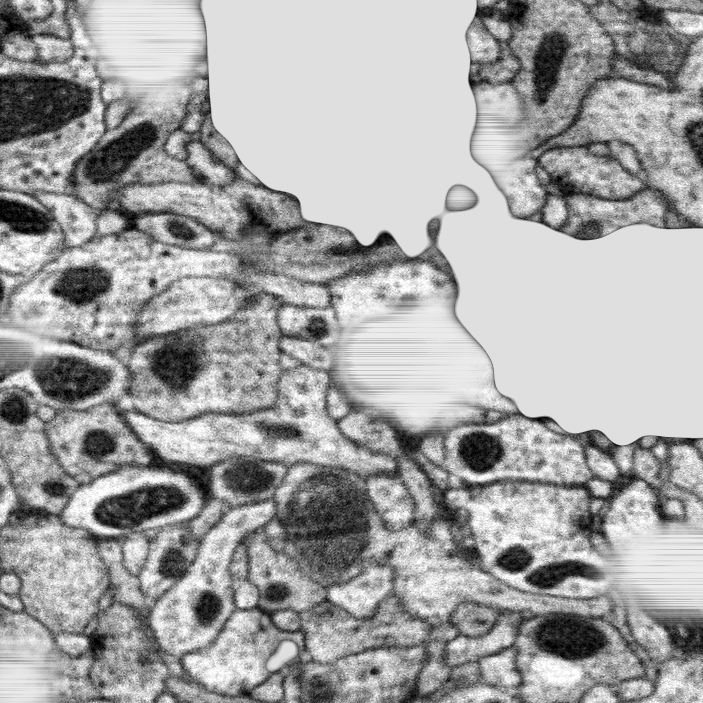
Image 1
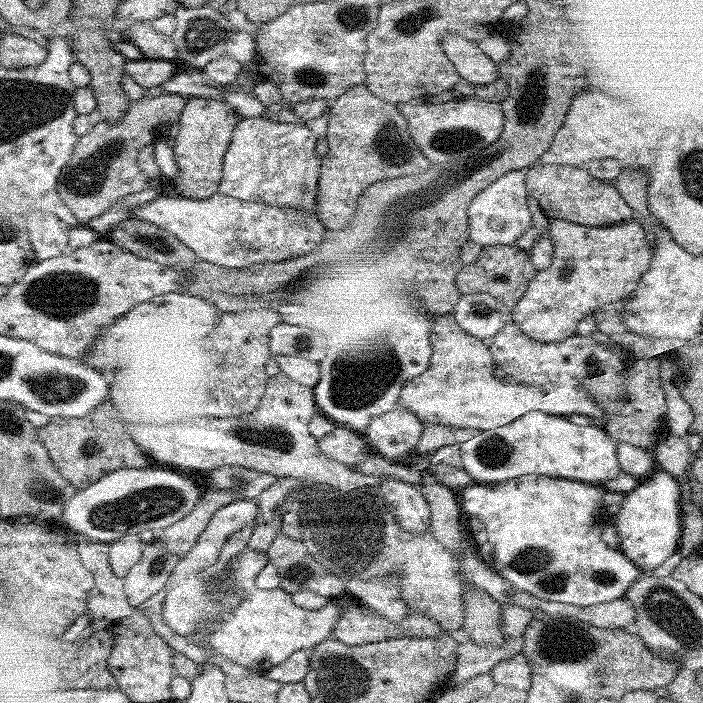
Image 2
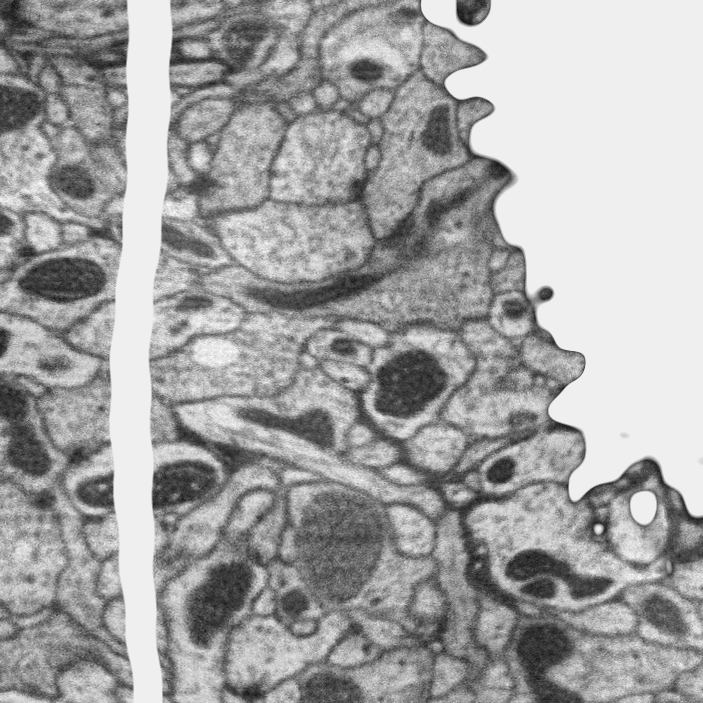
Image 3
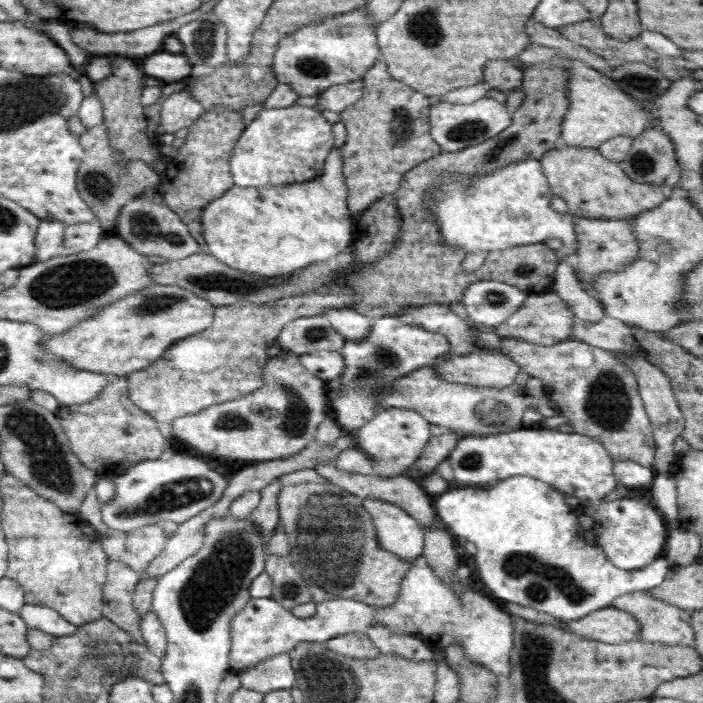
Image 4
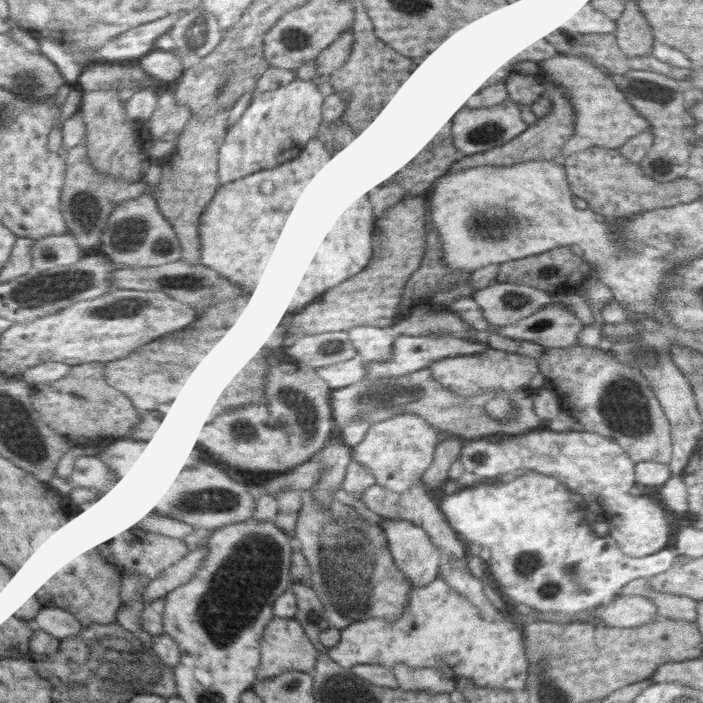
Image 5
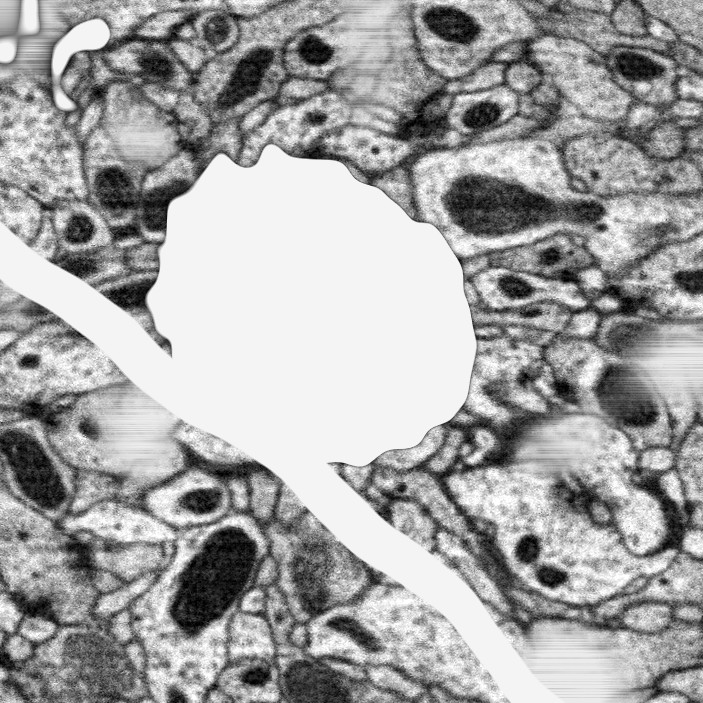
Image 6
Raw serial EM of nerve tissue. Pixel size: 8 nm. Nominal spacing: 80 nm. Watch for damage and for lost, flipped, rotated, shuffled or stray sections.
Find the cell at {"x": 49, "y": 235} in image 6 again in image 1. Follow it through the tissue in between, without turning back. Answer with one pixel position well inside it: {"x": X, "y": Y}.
{"x": 79, "y": 221}

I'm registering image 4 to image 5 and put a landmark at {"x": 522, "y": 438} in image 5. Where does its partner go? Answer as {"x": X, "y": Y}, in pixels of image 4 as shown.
{"x": 510, "y": 440}

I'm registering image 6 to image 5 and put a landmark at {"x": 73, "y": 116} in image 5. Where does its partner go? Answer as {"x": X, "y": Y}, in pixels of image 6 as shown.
{"x": 98, "y": 91}

